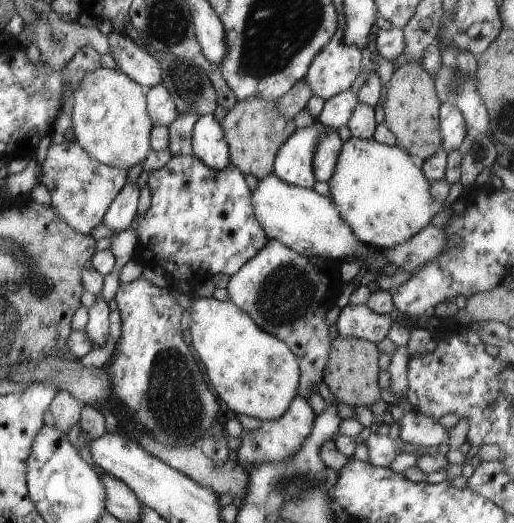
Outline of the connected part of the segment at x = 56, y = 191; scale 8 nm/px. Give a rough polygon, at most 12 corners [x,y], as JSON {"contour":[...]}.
{"contour":[[77,142],[50,144],[39,182],[61,222],[91,236],[127,184]]}

